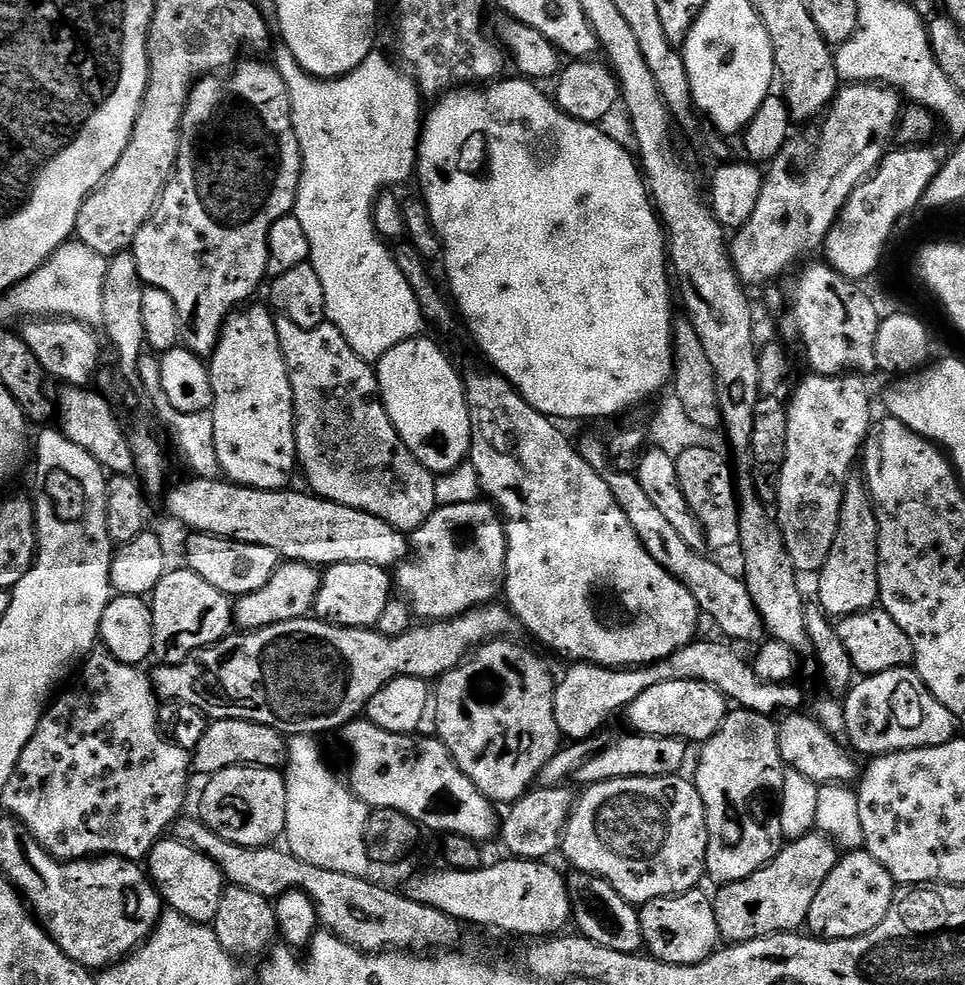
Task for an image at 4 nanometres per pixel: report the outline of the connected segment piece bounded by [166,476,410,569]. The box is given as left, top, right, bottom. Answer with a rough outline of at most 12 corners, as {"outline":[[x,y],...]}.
{"outline":[[196,476],[166,493],[193,533],[298,564],[405,559],[405,533],[293,490]]}

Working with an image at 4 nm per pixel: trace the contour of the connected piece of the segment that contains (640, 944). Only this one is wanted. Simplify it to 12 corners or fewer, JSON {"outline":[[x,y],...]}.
{"outline":[[594,874],[566,876],[579,935],[640,952],[637,905]]}

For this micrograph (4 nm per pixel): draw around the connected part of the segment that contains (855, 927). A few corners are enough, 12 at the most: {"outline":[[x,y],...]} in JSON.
{"outline":[[848,850],[810,906],[817,940],[853,940],[898,895],[867,850]]}

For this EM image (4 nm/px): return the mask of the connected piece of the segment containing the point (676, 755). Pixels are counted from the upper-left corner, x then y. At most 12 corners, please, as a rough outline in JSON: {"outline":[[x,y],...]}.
{"outline":[[620,736],[582,762],[580,786],[674,776],[689,745],[676,736]]}

